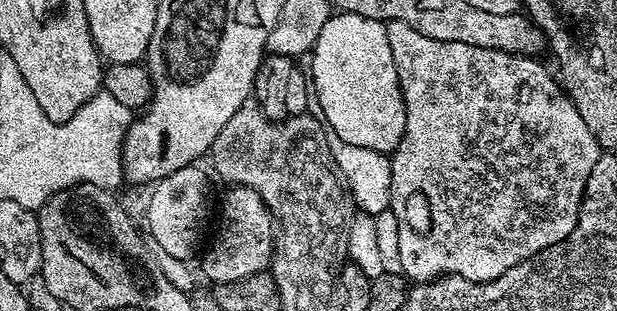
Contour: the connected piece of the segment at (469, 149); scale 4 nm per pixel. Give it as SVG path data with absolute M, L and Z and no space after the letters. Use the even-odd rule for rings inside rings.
M400 21L386 22L386 27L387 34L389 35L389 47L393 50L393 67L397 67L397 79L399 80L401 91L403 92L403 98L405 99L405 135L401 135L401 143L389 157L392 169L390 208L397 217L398 250L401 251L403 276L415 283L434 281L437 277L445 276L464 277L470 281L492 281L501 275L505 275L505 271L509 271L509 267L517 267L517 263L521 263L525 259L529 259L533 255L537 255L541 251L545 251L549 247L553 247L557 243L564 241L573 231L573 227L577 223L579 208L583 205L583 192L589 183L589 171L593 171L593 163L597 163L601 150L597 139L593 135L593 131L589 131L589 127L585 125L585 119L581 119L577 107L561 88L560 82L556 80L554 76L551 78L550 75L547 74L546 67L538 65L540 62L533 57L520 57L516 54L506 53L505 51L499 51L497 49L482 49L481 47L473 47L469 43L445 43L441 39L429 39L425 35L421 35L421 31L413 31L413 27L409 27L409 23L401 23ZM494 89L504 89L503 97L507 100L504 105L499 101L490 101L490 99L487 98L487 93L493 92ZM514 92L520 93L520 95L523 96L519 102L511 101L515 97Z

